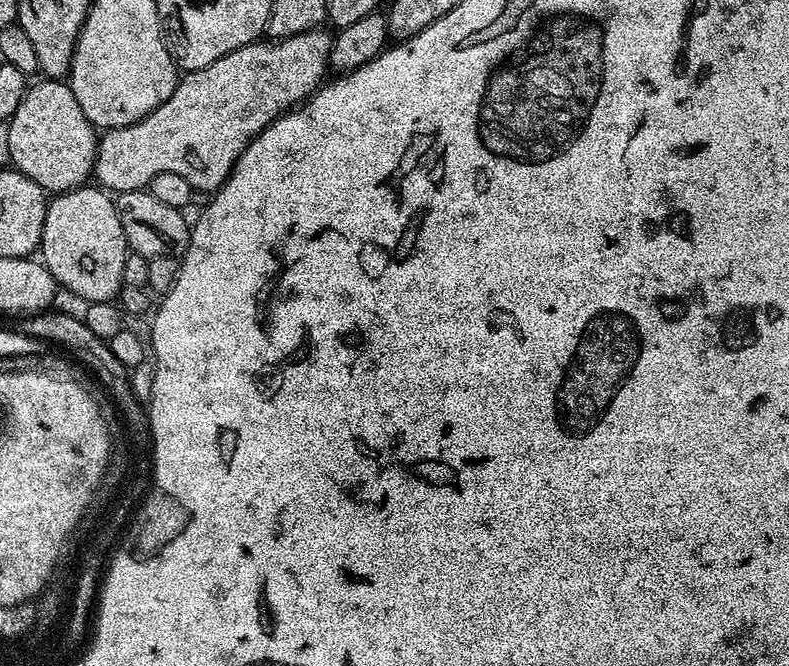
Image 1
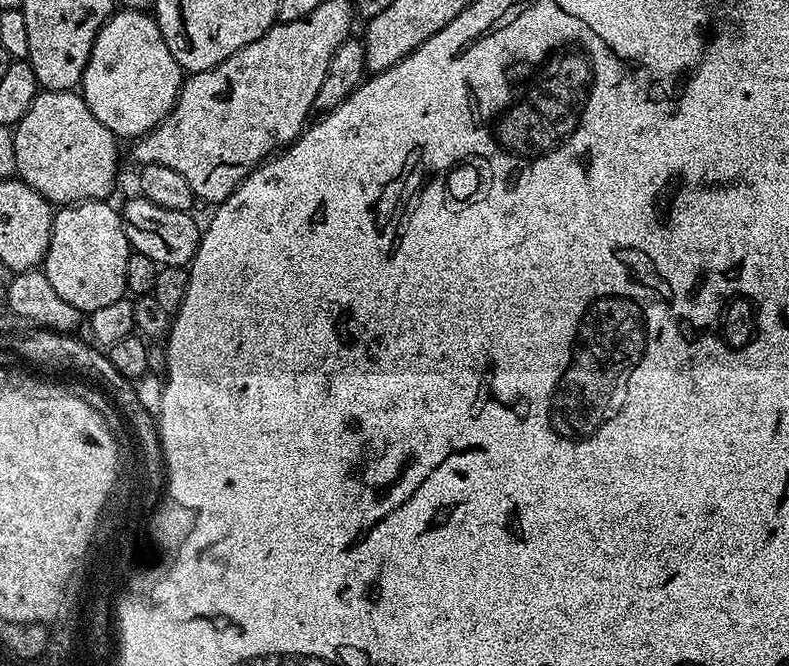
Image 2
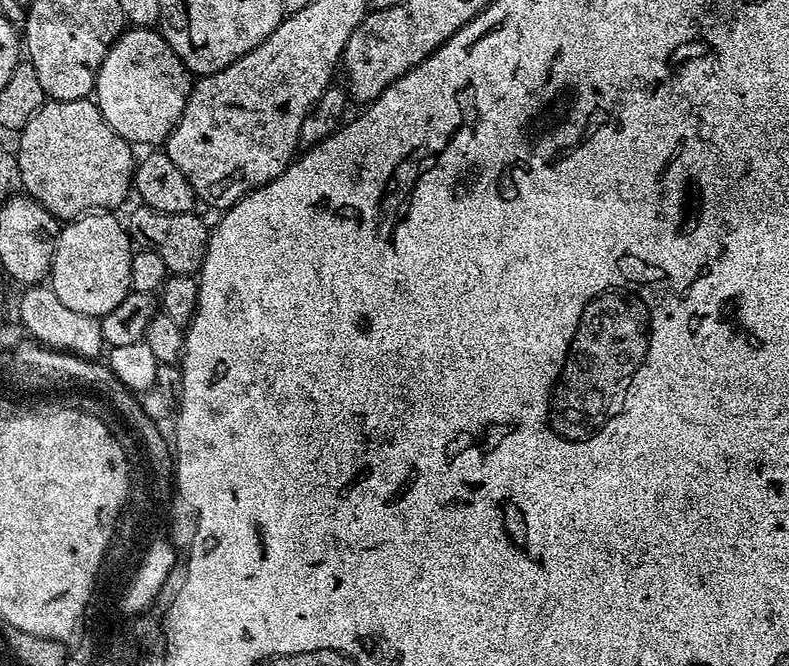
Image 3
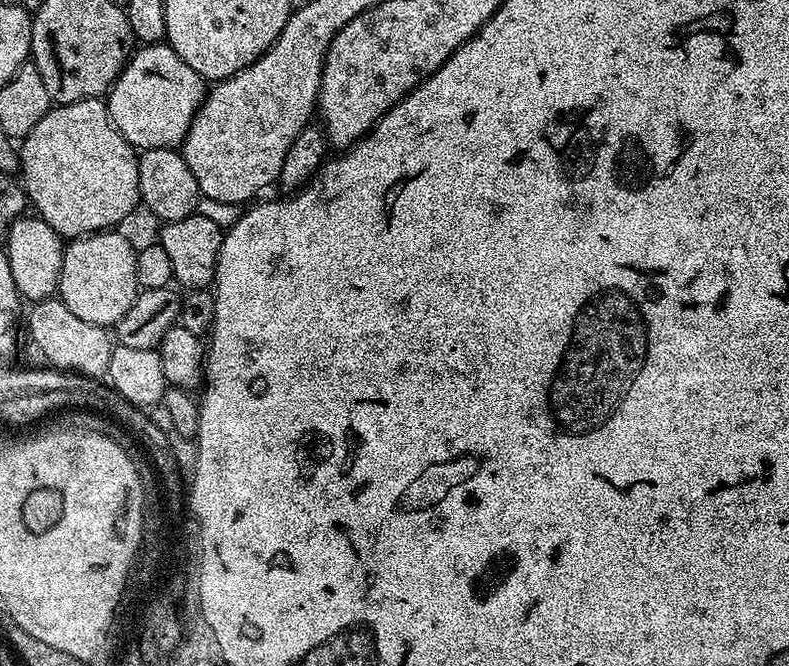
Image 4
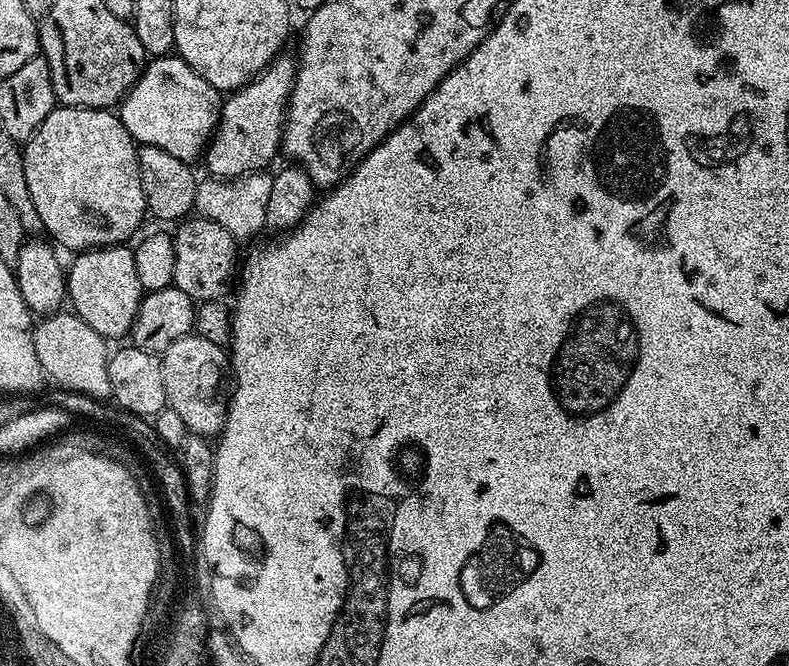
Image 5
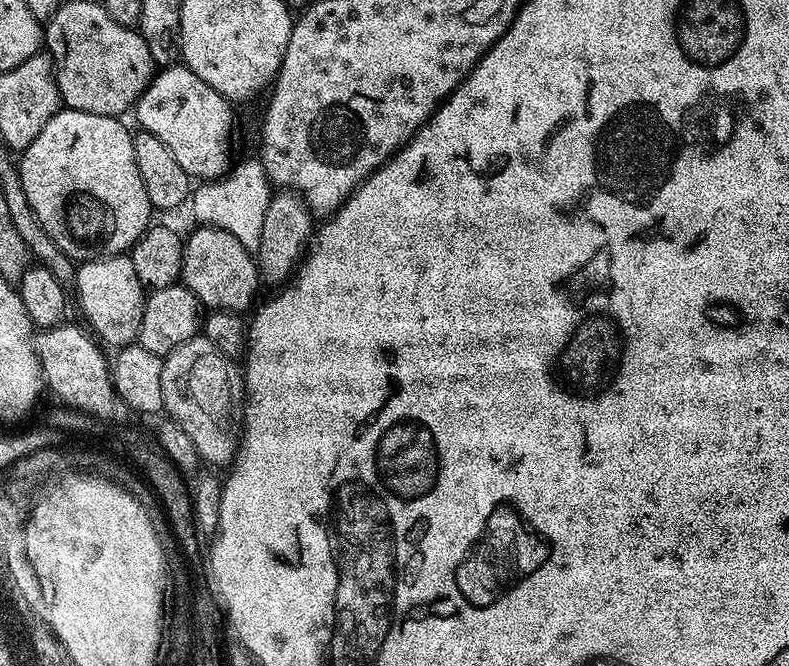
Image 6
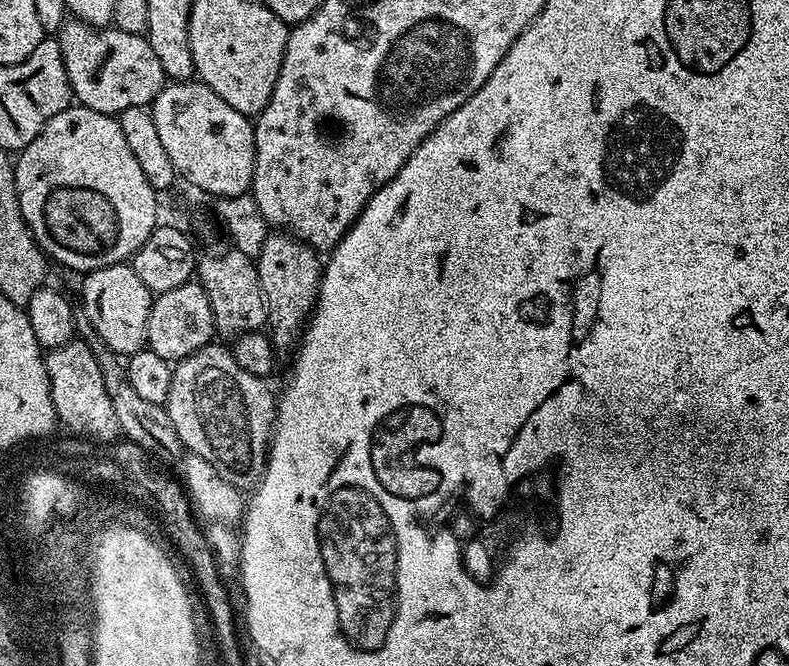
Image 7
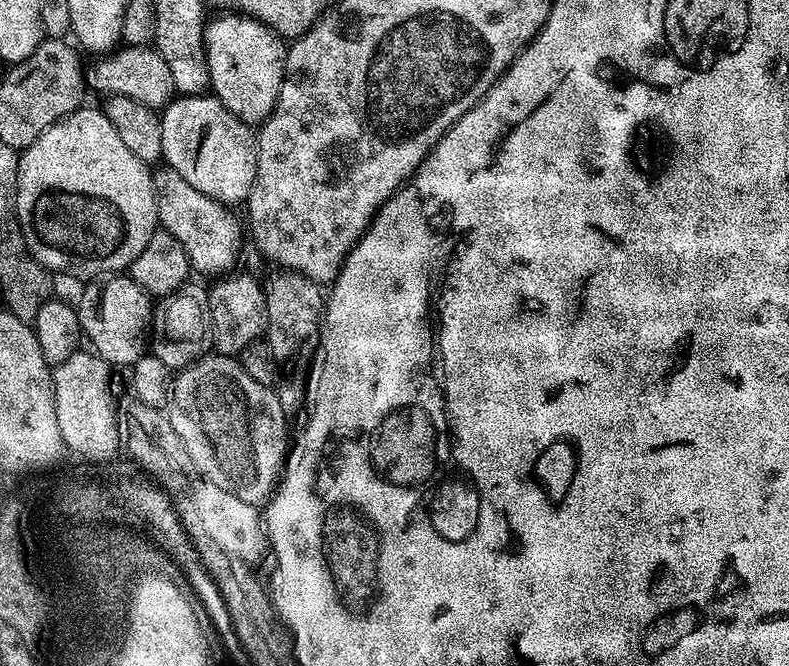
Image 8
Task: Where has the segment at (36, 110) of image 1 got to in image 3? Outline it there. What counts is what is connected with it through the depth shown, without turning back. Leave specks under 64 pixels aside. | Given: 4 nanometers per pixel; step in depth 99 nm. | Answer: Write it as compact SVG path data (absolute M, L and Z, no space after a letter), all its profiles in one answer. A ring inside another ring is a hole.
M85 98L82 100L48 100L34 114L34 118L30 118L30 122L26 122L26 126L20 129L18 133L18 139L20 139L20 145L15 145L14 151L16 153L16 161L18 162L18 166L20 167L20 183L22 185L23 191L27 193L27 195L31 196L33 200L36 200L39 204L41 204L41 206L43 206L43 208L45 208L45 210L50 213L50 215L55 216L57 221L67 222L70 220L75 220L77 216L81 214L91 213L93 210L116 210L112 208L118 207L119 204L127 198L128 192L130 196L130 189L133 187L134 184L134 159L132 160L132 152L134 152L133 145L129 144L127 140L122 139L122 137L118 135L115 130L110 127L110 125L108 125L108 123L106 122L106 118L102 118L102 114L98 110L95 99Z

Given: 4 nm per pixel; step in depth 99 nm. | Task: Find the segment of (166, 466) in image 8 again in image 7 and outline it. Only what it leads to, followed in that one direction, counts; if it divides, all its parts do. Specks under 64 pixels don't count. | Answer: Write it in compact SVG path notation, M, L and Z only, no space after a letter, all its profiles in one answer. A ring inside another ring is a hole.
M82 310L77 311L76 314L76 336L80 343L85 344L91 350L98 362L98 370L102 370L102 382L106 382L106 394L110 395L111 405L114 414L117 415L123 437L127 441L142 445L144 449L157 457L179 461L183 457L184 447L178 438L177 431L174 430L173 423L169 420L167 409L163 405L147 402L135 393L134 386L130 386L128 381L125 361L117 352L110 350L110 346L106 346L106 342L102 342L98 330L94 330L90 318L86 318L86 314Z

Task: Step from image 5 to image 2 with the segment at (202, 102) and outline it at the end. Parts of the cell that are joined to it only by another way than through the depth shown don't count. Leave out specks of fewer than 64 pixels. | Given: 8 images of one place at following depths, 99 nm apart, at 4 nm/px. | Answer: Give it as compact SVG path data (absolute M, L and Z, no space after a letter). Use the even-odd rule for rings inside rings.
M116 10L113 11L112 16L103 24L99 34L96 36L96 41L92 47L92 53L86 62L86 70L84 71L84 78L82 81L82 95L86 102L86 106L90 106L90 114L94 114L94 118L98 118L98 122L102 122L102 126L106 126L106 130L110 130L117 138L124 138L124 136L139 138L152 131L152 129L160 127L160 123L169 116L172 112L172 107L176 105L176 99L180 93L180 86L184 83L185 79L185 73L178 66L174 54L170 54L170 50L162 38L160 27L156 25L155 19L144 10Z

